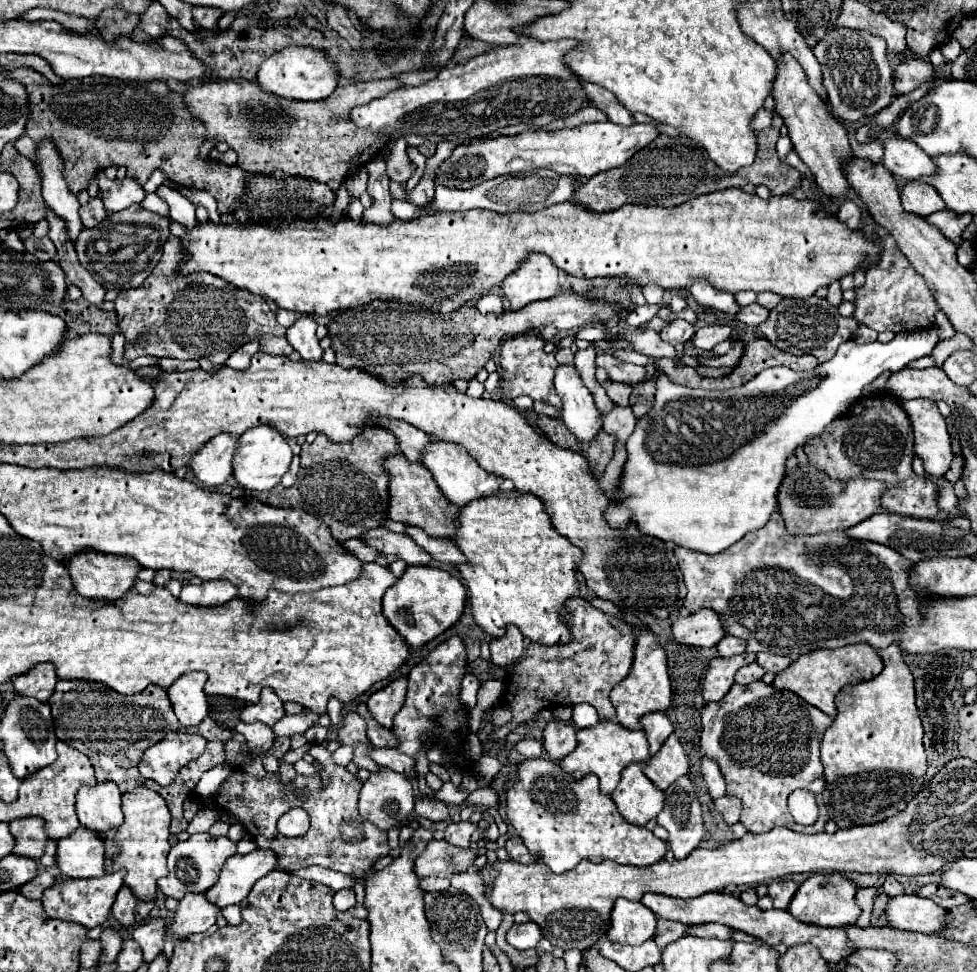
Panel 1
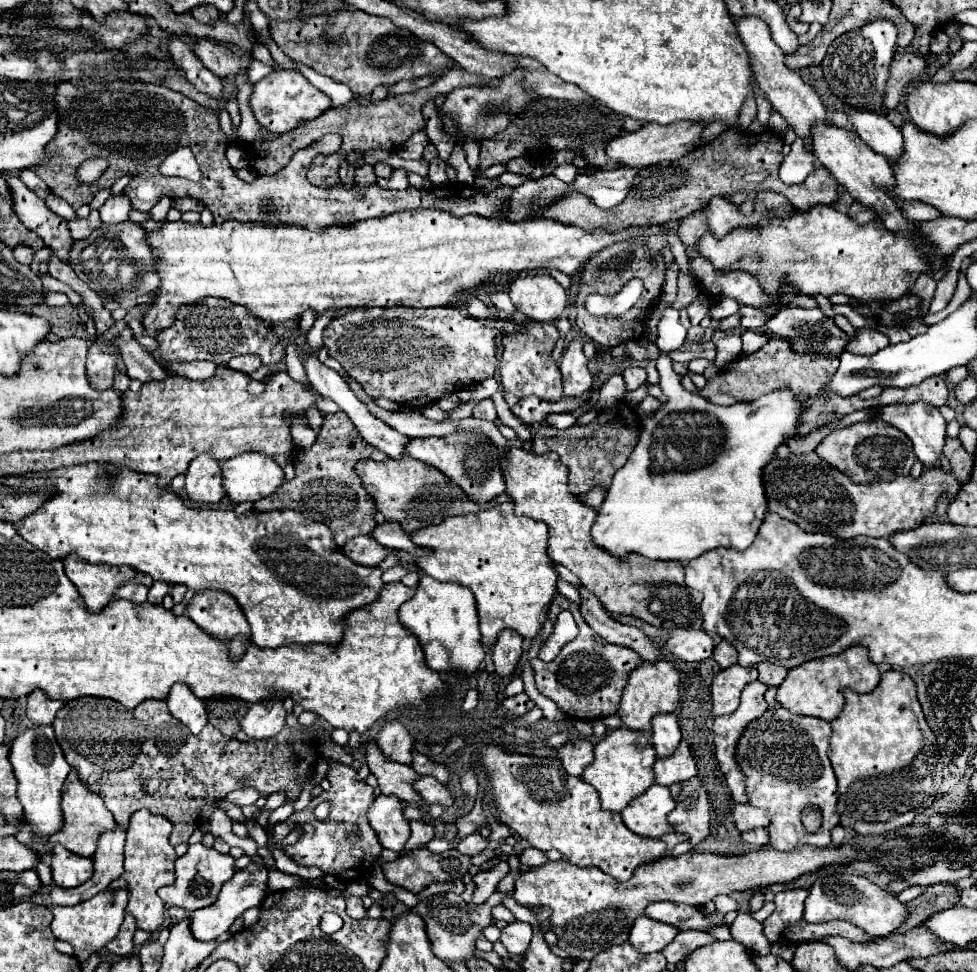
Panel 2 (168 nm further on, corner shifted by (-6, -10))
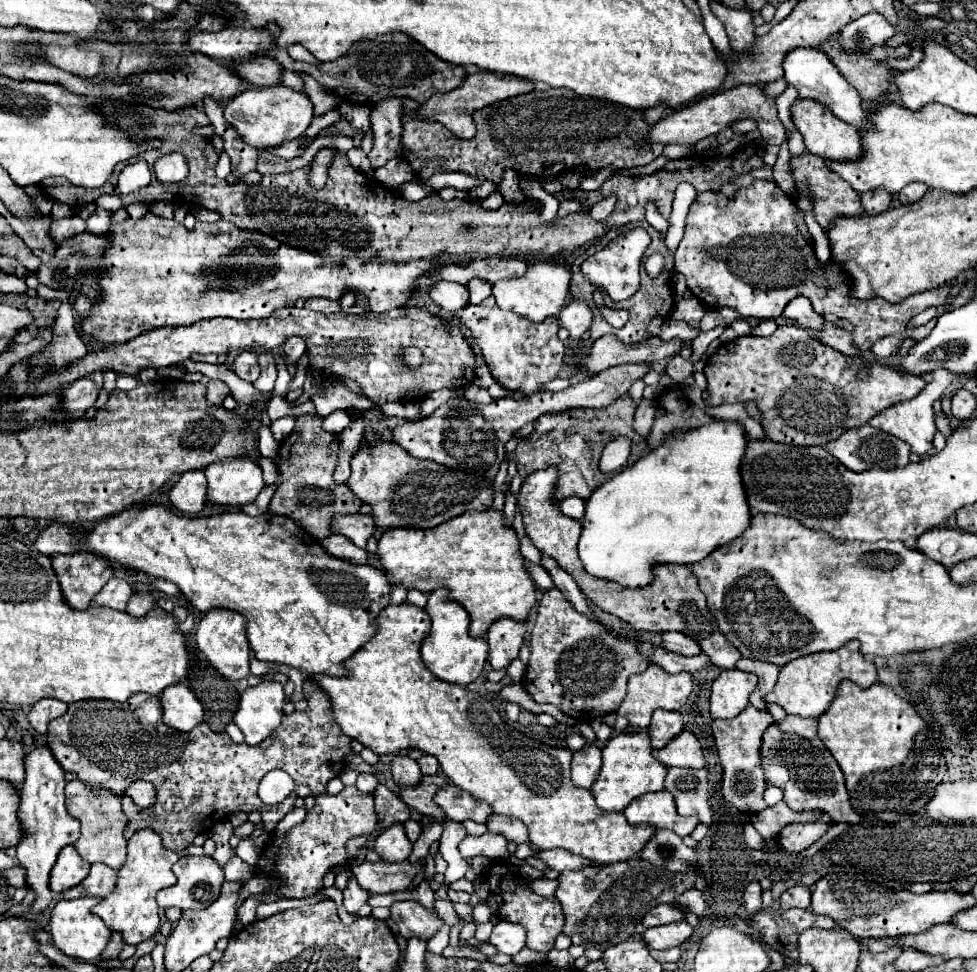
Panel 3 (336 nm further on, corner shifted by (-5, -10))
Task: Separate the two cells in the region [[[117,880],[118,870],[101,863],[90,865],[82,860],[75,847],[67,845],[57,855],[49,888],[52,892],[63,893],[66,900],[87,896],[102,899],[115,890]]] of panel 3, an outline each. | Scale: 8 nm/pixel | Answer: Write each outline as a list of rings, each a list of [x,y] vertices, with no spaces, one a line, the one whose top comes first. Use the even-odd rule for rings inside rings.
[[[67,845],[57,855],[49,877],[49,888],[52,892],[62,893],[80,884],[89,871],[90,864],[82,860],[75,847]]]
[[[93,863],[90,865],[89,875],[80,884],[62,892],[63,899],[74,900],[87,896],[102,899],[115,890],[117,880],[118,870],[105,864]]]

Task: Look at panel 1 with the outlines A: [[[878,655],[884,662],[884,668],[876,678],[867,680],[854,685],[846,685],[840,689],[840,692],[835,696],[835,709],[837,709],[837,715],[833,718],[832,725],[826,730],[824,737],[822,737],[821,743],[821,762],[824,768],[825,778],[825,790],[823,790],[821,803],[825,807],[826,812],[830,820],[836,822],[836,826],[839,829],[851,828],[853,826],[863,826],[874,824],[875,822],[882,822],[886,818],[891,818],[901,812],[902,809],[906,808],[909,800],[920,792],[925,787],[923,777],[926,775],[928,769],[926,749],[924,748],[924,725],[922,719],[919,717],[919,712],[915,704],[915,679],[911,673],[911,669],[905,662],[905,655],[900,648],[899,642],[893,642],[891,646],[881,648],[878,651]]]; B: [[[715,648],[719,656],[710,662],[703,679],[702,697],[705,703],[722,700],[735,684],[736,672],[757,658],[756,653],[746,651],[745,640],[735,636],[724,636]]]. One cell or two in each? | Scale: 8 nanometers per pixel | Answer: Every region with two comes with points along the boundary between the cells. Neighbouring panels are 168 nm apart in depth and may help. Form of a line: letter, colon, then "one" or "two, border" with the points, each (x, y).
A: one
B: two, border (745, 651), (729, 657), (719, 655)

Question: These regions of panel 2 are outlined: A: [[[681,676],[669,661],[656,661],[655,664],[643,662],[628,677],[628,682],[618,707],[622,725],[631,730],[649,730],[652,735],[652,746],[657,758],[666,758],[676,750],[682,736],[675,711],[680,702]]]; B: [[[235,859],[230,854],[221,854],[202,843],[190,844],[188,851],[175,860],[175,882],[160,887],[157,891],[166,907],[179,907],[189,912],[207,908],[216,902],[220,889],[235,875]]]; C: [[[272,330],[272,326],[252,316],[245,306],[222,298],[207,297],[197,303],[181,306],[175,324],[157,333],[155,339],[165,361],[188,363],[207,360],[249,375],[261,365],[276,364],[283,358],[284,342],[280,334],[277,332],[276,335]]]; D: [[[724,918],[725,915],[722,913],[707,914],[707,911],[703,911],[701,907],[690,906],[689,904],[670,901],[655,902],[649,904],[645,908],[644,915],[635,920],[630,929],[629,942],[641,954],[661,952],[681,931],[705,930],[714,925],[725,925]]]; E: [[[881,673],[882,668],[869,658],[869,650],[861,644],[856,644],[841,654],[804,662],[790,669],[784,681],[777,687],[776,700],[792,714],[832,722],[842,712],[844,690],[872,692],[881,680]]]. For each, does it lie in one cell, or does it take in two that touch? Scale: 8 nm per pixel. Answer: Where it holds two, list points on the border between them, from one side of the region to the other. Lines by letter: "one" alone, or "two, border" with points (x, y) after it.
A: two, border (674, 713), (658, 713), (650, 721), (651, 730)
B: one
C: two, border (227, 364), (233, 357), (248, 353), (255, 354), (262, 364)
D: two, border (644, 915), (651, 919), (675, 925), (681, 930)
E: one

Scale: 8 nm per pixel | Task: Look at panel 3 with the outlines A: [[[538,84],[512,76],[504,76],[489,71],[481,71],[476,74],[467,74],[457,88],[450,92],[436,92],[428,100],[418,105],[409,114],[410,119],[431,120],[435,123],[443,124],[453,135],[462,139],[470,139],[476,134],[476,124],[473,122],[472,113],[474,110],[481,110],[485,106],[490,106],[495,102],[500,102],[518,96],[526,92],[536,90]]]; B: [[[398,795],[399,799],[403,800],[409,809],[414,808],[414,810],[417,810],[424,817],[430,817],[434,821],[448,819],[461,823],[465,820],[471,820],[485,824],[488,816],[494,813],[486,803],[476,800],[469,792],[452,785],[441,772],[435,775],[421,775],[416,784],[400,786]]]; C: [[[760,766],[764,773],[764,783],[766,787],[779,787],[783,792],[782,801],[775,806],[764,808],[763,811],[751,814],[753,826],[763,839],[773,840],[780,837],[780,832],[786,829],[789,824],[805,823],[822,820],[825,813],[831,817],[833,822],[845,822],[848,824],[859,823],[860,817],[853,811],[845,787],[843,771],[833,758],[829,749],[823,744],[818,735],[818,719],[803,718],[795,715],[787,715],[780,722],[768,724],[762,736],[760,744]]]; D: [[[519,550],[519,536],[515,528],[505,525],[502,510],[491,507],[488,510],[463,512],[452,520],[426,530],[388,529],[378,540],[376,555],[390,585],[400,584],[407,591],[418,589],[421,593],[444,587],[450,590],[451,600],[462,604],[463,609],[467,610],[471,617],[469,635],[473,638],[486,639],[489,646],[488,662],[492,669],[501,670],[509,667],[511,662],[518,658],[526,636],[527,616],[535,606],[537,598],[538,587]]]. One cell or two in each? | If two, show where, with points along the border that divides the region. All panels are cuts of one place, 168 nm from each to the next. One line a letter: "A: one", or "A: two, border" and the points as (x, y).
A: one
B: two, border (448, 782), (432, 797), (446, 818)
C: two, border (782, 800), (795, 810), (815, 808), (820, 809), (824, 813)
D: two, border (525, 623), (516, 622), (509, 618), (499, 619), (489, 628), (485, 637)

